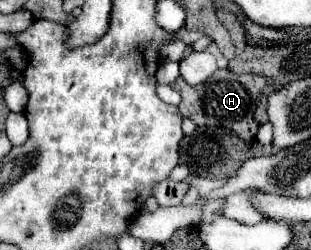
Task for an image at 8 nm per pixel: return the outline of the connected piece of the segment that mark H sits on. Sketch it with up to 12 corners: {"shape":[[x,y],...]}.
{"shape":[[220,69],[204,85],[180,77],[180,113],[252,141],[264,79]]}

